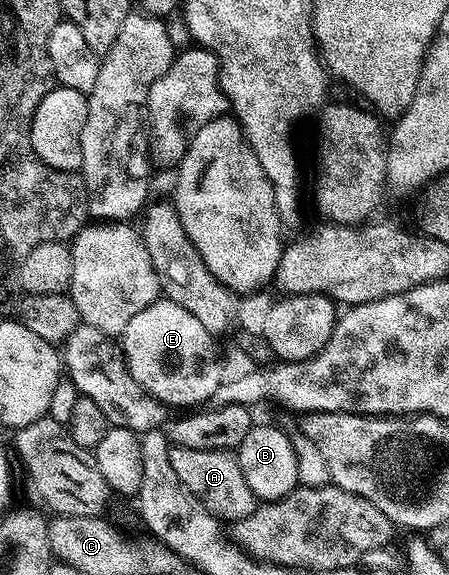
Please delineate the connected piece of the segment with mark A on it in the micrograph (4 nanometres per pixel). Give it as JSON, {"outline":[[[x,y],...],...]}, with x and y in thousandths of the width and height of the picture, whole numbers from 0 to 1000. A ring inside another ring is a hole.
{"outline":[[[383,777],[376,783],[376,803],[385,803],[385,817],[394,831],[419,852],[452,875],[454,883],[490,906],[521,908],[563,894],[572,882],[572,866],[563,852],[555,852],[555,838],[546,838],[546,824],[537,824],[532,795],[521,784],[492,783],[421,783]]]}

